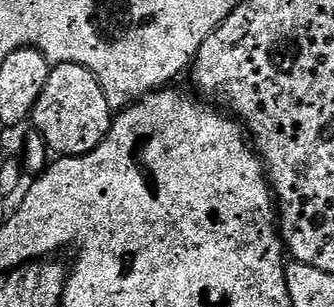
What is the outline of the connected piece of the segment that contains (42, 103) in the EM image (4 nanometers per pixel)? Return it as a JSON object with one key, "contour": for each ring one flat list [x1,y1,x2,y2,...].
{"contour":[[61,61,59,64,53,65,50,76,46,80,46,88,42,88,42,96,32,110,30,122,34,130,42,135,53,155,75,156,89,154,94,148,98,148,98,144,102,144,102,140,112,126,113,117,114,112,94,76,94,72,90,72,84,66,66,64]]}

